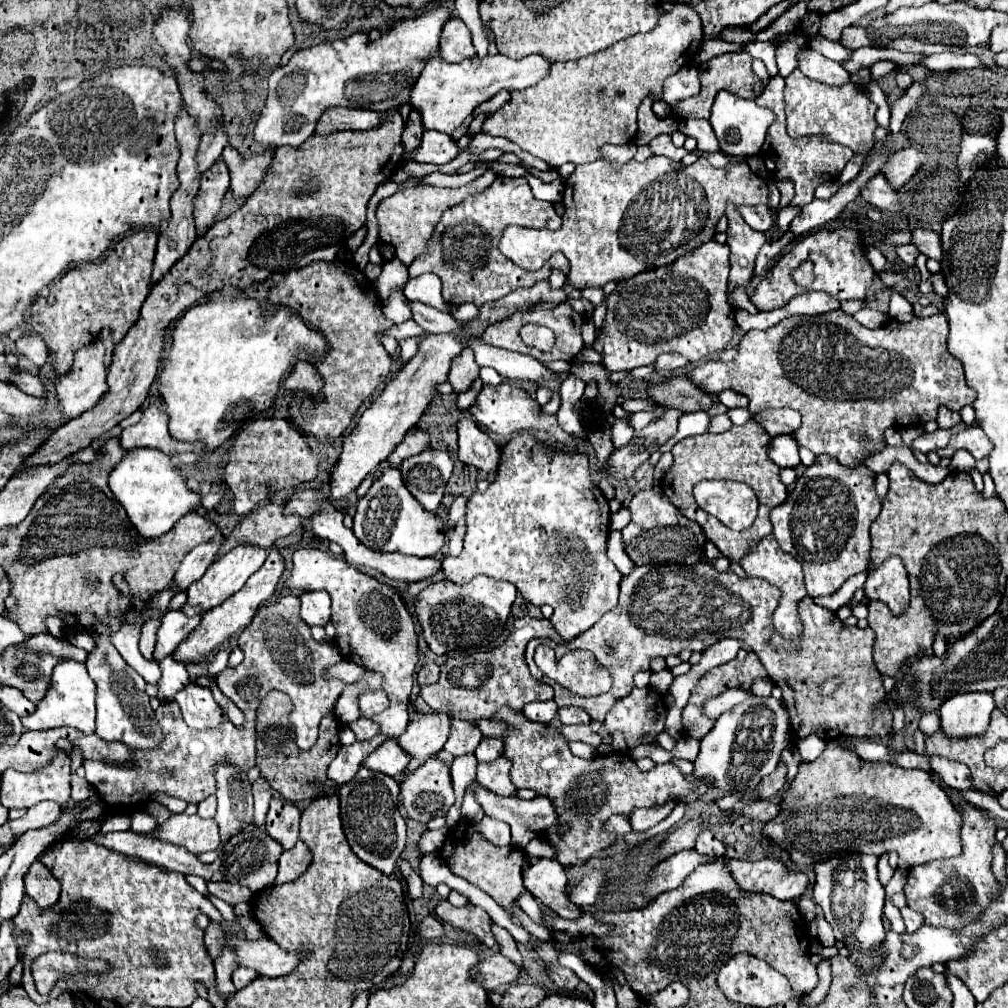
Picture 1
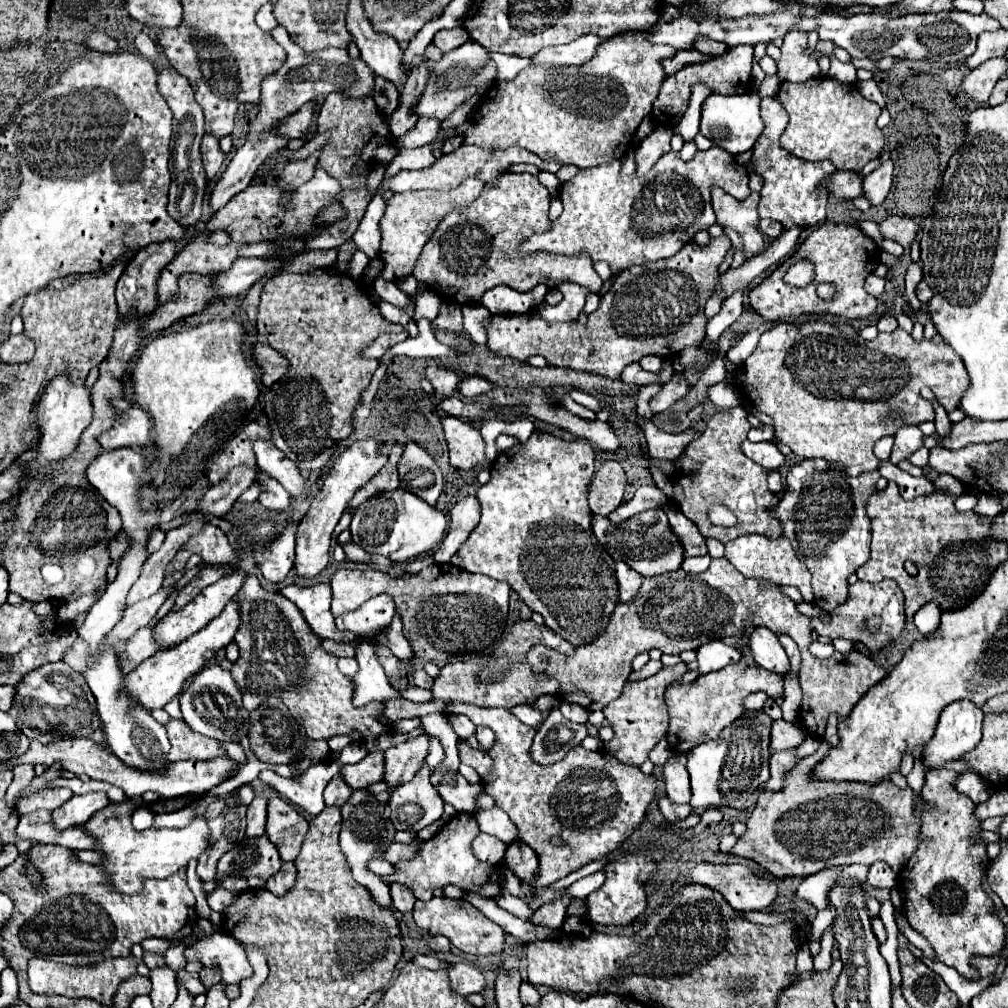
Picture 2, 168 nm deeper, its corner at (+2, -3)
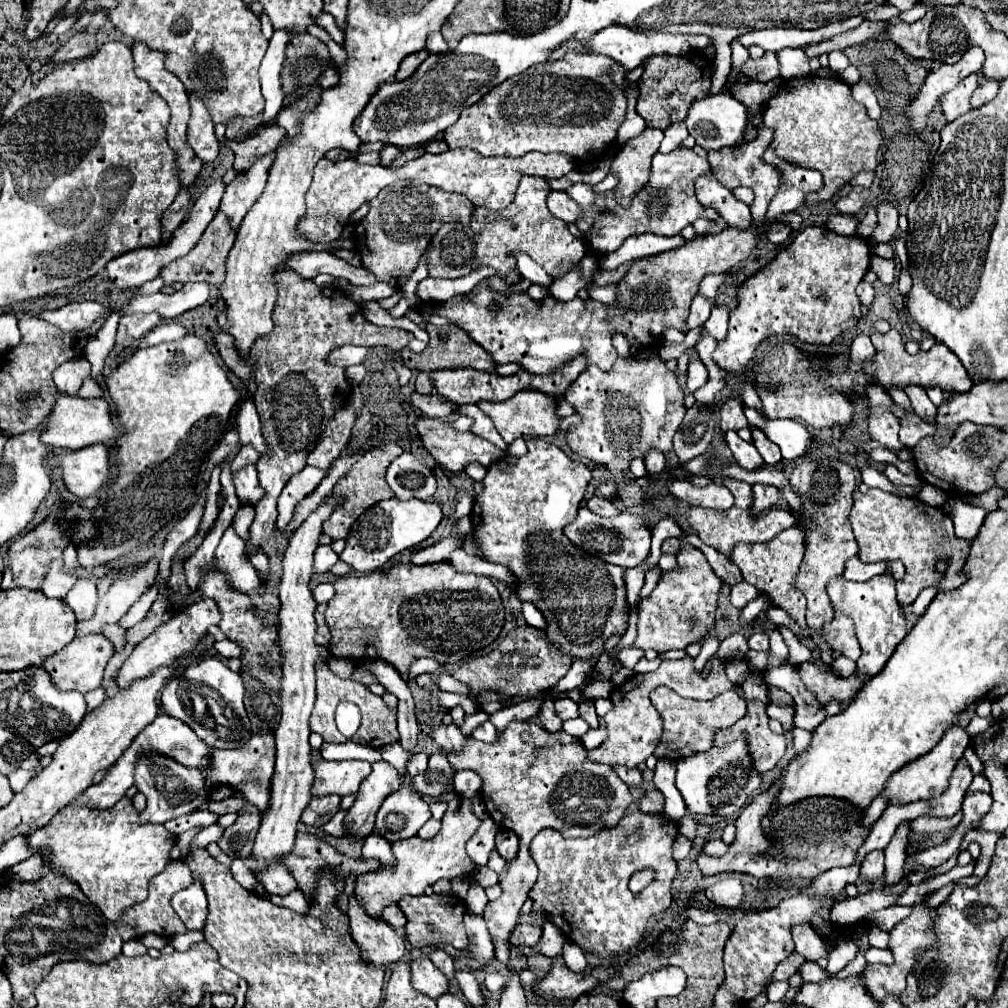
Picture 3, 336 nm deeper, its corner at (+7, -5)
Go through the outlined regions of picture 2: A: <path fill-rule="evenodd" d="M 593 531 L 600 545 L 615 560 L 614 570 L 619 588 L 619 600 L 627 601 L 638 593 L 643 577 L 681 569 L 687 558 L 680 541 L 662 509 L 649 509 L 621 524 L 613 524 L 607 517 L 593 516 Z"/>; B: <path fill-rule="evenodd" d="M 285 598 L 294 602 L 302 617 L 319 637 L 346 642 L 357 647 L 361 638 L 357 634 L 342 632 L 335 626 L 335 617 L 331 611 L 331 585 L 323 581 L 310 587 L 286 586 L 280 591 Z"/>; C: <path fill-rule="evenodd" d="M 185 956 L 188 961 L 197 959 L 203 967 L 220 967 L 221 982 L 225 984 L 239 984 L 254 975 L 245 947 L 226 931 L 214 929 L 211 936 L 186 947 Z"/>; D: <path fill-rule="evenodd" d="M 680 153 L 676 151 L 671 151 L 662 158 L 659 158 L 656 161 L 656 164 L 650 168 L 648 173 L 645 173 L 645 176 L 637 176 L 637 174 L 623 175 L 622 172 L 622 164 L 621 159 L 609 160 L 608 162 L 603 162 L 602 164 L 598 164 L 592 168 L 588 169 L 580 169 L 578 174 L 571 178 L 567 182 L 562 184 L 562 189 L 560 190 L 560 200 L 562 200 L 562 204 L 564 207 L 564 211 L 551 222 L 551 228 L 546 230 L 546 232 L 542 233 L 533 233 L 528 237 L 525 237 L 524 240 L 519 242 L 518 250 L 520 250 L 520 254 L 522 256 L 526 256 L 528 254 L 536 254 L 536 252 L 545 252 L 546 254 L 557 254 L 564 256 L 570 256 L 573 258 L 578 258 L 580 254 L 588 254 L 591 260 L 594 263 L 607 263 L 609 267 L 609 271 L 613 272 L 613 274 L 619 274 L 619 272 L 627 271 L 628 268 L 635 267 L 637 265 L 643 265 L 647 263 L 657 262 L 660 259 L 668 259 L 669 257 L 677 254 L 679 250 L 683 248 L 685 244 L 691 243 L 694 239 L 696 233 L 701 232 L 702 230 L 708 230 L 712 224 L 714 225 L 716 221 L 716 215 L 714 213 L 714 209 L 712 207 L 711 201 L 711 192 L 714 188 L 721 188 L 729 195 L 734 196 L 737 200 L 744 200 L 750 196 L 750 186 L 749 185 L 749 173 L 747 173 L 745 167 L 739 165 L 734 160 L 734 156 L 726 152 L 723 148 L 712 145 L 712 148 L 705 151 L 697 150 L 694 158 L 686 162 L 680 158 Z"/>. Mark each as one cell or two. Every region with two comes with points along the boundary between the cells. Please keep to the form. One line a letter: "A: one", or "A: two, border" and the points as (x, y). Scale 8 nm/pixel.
A: two, border (615, 561), (625, 561), (643, 576)
B: one
C: one
D: one

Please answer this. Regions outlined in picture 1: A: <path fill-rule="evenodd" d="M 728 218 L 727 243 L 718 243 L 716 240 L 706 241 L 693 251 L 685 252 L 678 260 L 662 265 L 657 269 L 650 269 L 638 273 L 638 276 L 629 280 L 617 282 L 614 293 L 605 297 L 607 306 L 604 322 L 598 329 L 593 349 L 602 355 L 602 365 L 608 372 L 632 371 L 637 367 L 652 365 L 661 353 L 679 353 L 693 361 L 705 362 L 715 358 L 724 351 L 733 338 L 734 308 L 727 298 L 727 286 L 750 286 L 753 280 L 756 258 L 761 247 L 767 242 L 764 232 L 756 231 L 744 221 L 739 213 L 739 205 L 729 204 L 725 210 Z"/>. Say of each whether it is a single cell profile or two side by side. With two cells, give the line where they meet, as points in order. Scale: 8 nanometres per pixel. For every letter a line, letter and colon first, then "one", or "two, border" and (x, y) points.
A: two, border (727, 243), (729, 249), (728, 284)

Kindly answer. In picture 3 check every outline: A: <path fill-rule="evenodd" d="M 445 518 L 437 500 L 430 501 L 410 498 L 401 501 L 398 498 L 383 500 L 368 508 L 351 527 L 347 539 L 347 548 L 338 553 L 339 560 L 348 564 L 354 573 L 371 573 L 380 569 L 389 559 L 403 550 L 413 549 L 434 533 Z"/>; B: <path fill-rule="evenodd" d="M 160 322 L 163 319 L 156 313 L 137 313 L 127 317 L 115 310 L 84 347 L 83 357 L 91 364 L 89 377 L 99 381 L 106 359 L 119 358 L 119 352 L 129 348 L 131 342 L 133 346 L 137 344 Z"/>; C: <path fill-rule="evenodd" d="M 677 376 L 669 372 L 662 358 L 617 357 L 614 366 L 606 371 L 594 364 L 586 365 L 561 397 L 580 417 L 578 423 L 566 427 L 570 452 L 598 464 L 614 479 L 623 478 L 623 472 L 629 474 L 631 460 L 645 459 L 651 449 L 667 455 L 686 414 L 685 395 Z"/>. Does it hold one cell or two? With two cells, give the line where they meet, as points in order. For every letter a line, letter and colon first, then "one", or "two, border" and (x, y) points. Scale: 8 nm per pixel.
A: one
B: two, border (122, 315), (116, 326), (116, 336), (114, 344), (108, 352), (108, 358)
C: one

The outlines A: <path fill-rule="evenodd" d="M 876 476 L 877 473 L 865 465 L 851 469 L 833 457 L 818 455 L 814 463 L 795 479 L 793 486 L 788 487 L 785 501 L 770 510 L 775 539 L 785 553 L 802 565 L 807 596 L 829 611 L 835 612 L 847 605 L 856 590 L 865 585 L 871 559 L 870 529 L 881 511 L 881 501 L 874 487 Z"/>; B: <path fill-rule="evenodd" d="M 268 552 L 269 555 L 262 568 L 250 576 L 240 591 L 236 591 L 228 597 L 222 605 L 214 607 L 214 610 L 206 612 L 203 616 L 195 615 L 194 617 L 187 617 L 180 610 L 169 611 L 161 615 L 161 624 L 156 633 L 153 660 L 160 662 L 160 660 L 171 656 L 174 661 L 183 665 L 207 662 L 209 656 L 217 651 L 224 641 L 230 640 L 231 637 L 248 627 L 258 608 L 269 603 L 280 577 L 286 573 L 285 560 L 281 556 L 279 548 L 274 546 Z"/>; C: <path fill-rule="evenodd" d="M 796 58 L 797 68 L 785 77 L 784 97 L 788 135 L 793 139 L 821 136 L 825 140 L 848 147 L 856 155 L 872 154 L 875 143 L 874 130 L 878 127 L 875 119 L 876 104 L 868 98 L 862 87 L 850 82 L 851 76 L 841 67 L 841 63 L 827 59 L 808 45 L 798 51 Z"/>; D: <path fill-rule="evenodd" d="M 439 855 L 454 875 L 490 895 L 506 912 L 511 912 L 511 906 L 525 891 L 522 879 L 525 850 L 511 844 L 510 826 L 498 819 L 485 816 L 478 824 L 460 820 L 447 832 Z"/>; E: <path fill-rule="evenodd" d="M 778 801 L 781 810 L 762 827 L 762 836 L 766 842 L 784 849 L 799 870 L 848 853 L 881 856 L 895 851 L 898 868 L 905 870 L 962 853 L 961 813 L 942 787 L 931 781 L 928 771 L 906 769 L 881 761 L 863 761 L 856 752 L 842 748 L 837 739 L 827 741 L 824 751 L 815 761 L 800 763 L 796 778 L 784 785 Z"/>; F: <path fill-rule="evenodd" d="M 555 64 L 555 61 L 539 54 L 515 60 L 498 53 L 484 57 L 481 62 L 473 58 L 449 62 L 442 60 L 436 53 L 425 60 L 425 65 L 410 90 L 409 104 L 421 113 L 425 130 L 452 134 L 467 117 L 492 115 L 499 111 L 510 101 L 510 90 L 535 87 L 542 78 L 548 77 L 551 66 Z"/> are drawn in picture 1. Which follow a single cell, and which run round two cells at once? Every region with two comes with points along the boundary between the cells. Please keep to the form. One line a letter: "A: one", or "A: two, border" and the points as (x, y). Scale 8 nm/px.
A: two, border (867, 571), (863, 570), (849, 577), (840, 588), (831, 594), (813, 598)
B: two, border (202, 616), (197, 625), (173, 649), (171, 655)
C: two, border (797, 67), (805, 76), (831, 86), (849, 82)
D: two, border (475, 824), (476, 829), (493, 844), (500, 846), (511, 844)
E: one
F: two, border (509, 92), (503, 88), (501, 89), (481, 103), (472, 112), (472, 115)

